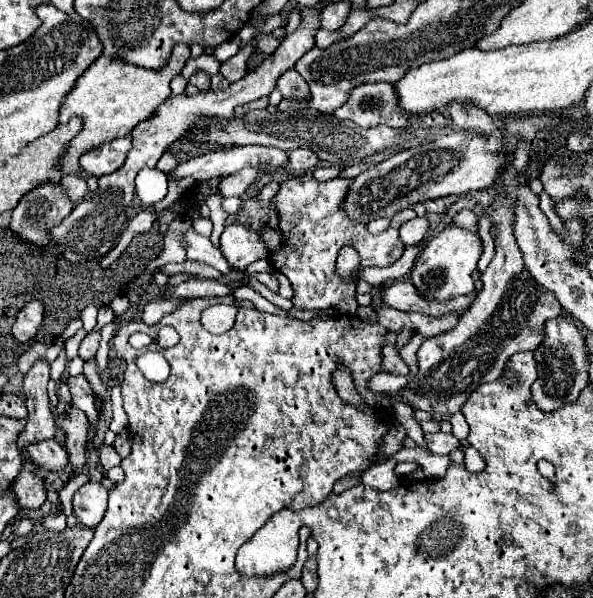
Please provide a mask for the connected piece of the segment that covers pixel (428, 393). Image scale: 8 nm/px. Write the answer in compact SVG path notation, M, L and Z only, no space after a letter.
M500 194L494 196L494 202L490 206L480 206L480 204L474 206L474 214L488 216L492 222L492 228L496 230L496 234L494 234L496 256L488 264L486 272L482 272L484 288L478 292L478 298L474 300L474 304L462 314L462 318L458 320L458 324L450 332L428 338L420 346L420 350L418 350L418 378L402 390L404 400L414 410L420 408L420 410L430 412L430 416L436 422L442 422L442 420L454 416L456 412L460 412L460 408L464 406L468 396L480 384L498 380L512 354L524 352L524 350L536 350L544 342L544 322L562 314L562 306L556 300L556 296L552 296L552 292L546 290L544 286L536 284L536 280L532 280L532 274L524 266L522 252L520 252L516 238L512 234L512 230L514 230L514 210L512 208L514 208L514 198L500 196Z

